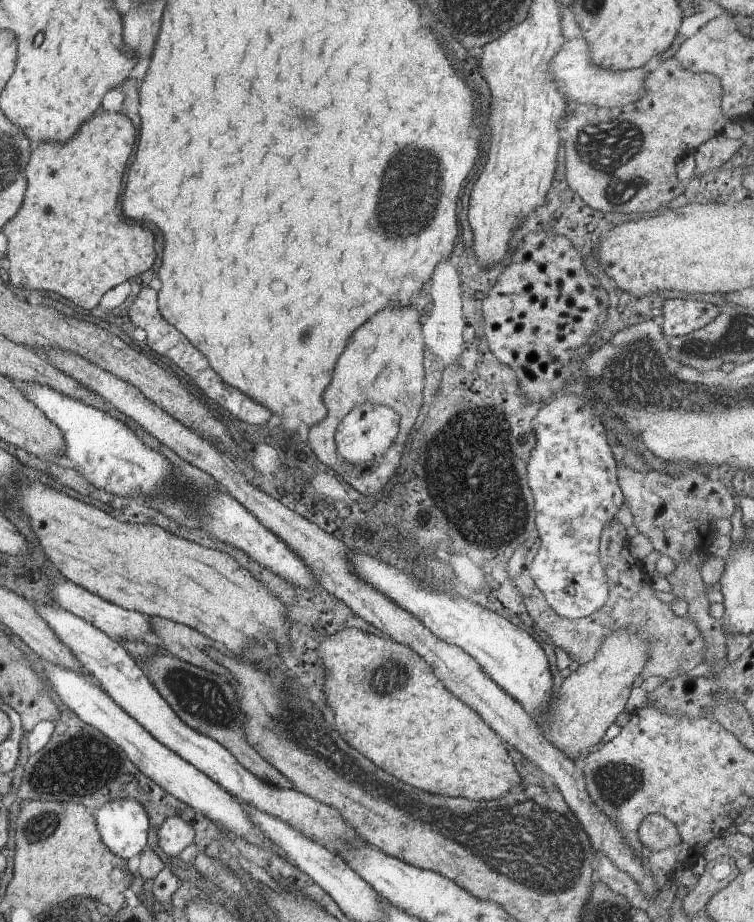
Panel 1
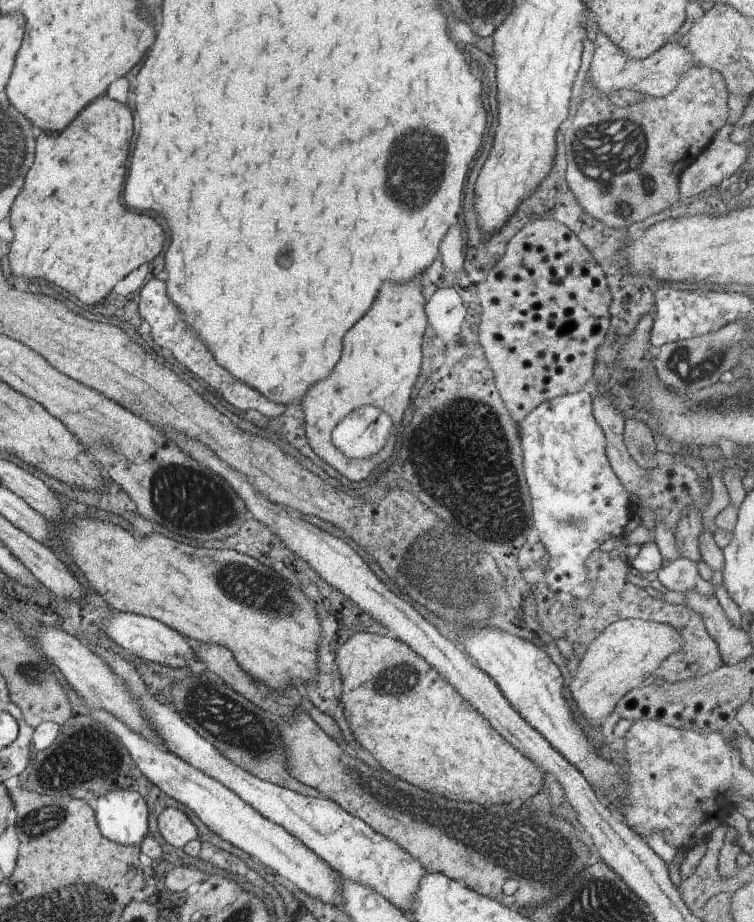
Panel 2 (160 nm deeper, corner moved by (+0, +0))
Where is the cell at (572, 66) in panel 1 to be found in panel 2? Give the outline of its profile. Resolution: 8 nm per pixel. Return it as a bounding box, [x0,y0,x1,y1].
[586,32,695,97]

